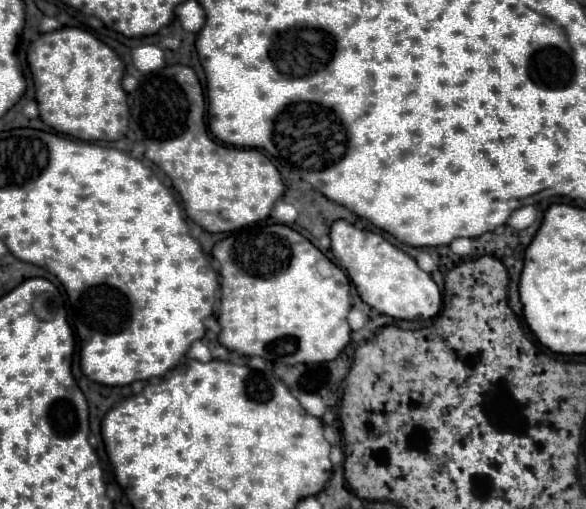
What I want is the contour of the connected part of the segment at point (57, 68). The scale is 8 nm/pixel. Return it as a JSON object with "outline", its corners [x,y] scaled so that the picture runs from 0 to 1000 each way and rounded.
{"outline":[[[101,55],[94,63],[70,67],[46,106],[46,126],[56,145],[60,165],[60,196],[67,208],[70,236],[90,255],[138,271],[145,279],[193,279],[203,275],[217,259],[217,185],[206,173],[206,149],[213,141],[203,110],[166,79],[155,63],[142,55]]]}

